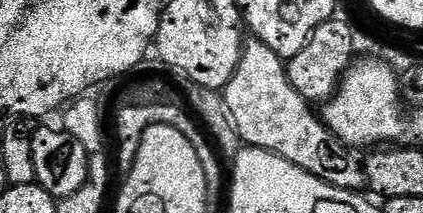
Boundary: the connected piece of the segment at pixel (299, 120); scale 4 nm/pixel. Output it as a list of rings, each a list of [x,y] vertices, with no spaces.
[[[253,38],[245,41],[236,74],[232,74],[224,89],[228,110],[232,110],[243,145],[275,152],[340,190],[361,193],[367,187],[363,161],[359,157],[357,160],[354,157],[357,155],[332,134],[319,113],[310,109],[313,107],[292,86],[286,70],[284,61],[268,50],[264,42]]]

